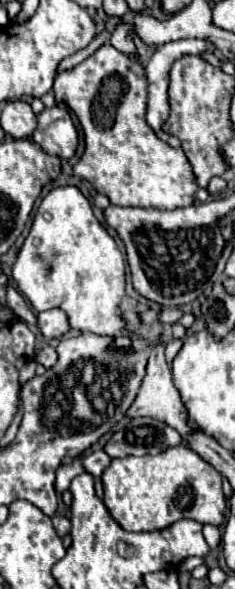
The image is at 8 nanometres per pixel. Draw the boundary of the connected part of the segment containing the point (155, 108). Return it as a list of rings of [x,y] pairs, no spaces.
[[[181,39],[165,43],[163,47],[157,47],[149,65],[145,67],[147,75],[147,125],[153,131],[159,131],[169,115],[169,99],[167,99],[167,87],[169,87],[169,71],[173,61],[181,59],[183,55],[199,55],[201,51],[213,51],[213,45],[199,39]]]

